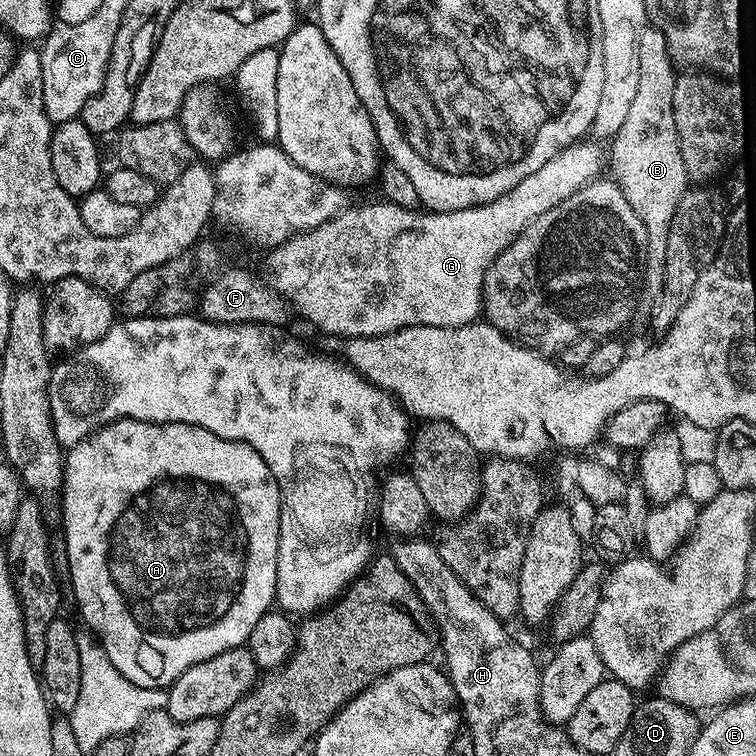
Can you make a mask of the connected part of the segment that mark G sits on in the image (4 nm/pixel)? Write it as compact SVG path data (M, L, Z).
M577 142L571 144L569 148L563 148L558 155L550 158L550 162L546 162L546 166L542 166L539 170L534 170L534 174L530 174L530 178L522 178L522 182L518 182L518 186L514 186L514 190L510 190L506 194L494 198L494 202L490 202L489 204L479 204L473 208L454 210L453 212L433 212L431 210L411 212L410 210L402 210L402 206L394 206L387 202L379 202L380 204L360 204L357 208L345 206L326 222L314 226L308 232L297 232L295 235L288 237L288 239L281 241L277 248L271 249L267 253L269 262L276 264L276 284L274 283L274 291L277 296L287 301L293 313L296 311L302 319L309 320L314 327L321 328L322 331L329 332L332 336L344 336L343 338L351 338L353 336L385 336L391 332L397 332L410 326L461 328L463 324L473 323L482 312L483 276L485 269L491 264L493 257L529 221L533 220L535 216L549 209L550 206L557 205L558 202L569 197L570 194L583 187L588 181L595 180L601 175L602 152L600 156L599 150L595 148L595 146L597 147L595 143L592 143L593 145L584 143Z

